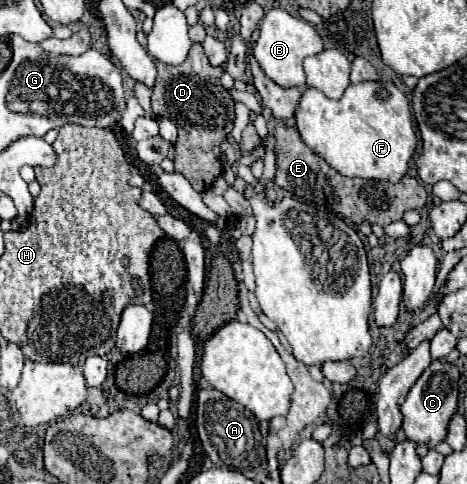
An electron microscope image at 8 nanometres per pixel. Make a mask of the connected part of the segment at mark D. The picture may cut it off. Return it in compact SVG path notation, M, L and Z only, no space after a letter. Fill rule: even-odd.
M193 43L187 59L181 65L171 67L171 65L157 61L157 71L159 71L159 75L157 75L157 81L153 87L151 105L159 117L171 119L179 129L177 143L173 145L175 147L175 159L173 159L175 171L185 175L195 191L205 191L211 187L211 183L223 171L223 165L219 159L219 145L223 141L233 143L231 129L233 129L233 121L235 121L235 101L231 99L229 91L219 83L223 69L211 67L211 65L205 67L203 47L201 47L201 43ZM211 121L213 121L213 127L211 127ZM207 167L211 173L205 171Z

